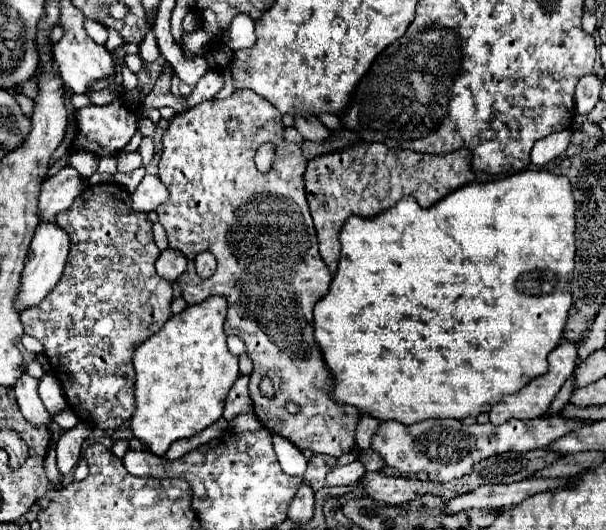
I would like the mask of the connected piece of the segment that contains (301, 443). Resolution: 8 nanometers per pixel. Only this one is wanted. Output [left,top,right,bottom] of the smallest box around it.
[156,89,360,457]

